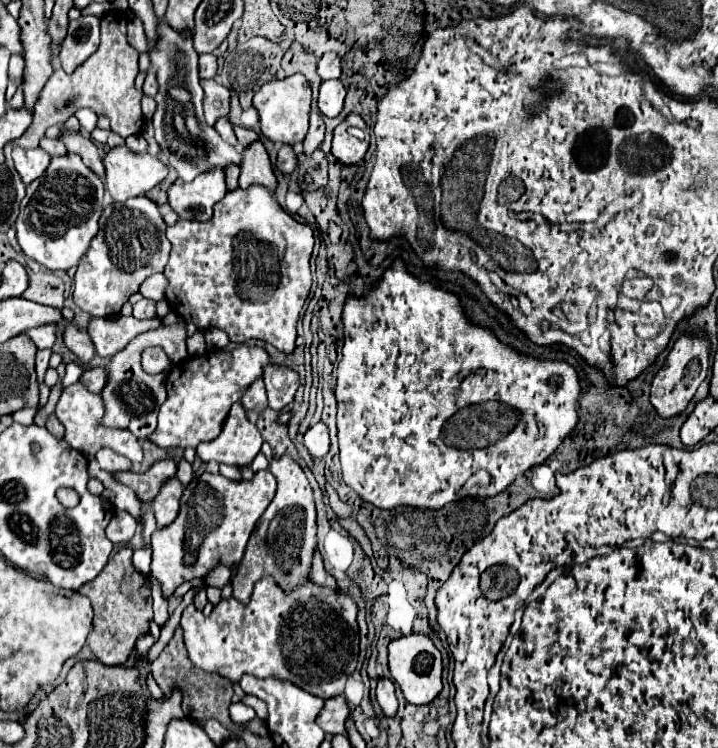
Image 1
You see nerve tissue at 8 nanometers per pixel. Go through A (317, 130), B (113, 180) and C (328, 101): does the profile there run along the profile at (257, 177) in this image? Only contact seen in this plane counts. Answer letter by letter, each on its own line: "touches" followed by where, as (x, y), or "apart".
A: apart
B: apart
C: apart

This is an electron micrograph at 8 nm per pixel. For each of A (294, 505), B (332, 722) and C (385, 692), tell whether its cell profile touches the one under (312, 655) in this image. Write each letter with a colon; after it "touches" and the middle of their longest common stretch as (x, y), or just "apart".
A: touches (274, 582)
B: touches (334, 696)
C: apart

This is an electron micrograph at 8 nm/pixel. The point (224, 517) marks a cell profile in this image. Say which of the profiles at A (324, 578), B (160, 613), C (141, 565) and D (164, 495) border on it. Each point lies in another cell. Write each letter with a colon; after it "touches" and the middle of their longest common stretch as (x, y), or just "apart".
A: apart
B: touches (160, 585)
C: touches (151, 561)
D: touches (177, 512)

